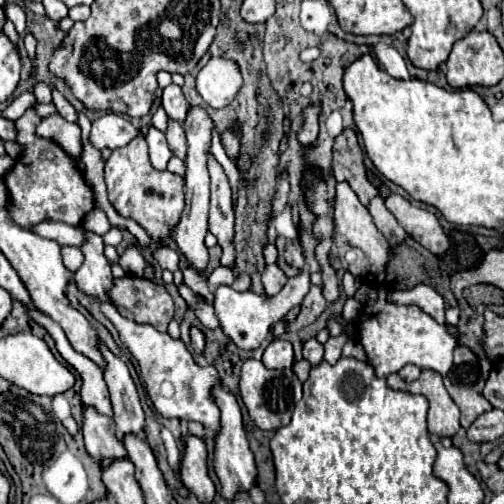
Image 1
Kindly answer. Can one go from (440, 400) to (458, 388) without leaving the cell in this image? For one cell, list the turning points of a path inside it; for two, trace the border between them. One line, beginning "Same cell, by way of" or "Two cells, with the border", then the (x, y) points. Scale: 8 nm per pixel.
Two cells, with the border (443, 376), (444, 385), (446, 386), (446, 389), (448, 390), (450, 397), (452, 397), (452, 401), (456, 403), (458, 409), (461, 411), (461, 426)

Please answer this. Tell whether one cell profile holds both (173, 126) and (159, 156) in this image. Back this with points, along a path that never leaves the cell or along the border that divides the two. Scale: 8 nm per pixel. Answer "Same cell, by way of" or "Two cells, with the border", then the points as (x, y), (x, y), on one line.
Two cells, with the border (164, 132), (168, 145), (171, 147), (173, 156)

